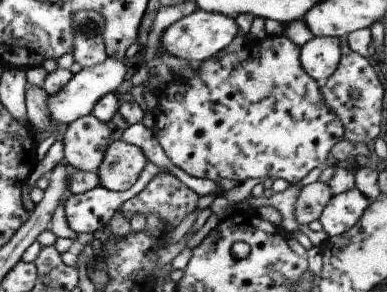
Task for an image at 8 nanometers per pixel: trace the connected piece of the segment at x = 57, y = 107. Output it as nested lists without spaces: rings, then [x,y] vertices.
[[[107,58],[102,63],[86,67],[75,68],[73,77],[59,93],[47,98],[47,109],[51,118],[52,128],[72,123],[80,117],[91,114],[92,107],[104,96],[114,91],[125,81],[131,73],[130,66],[122,60]]]

